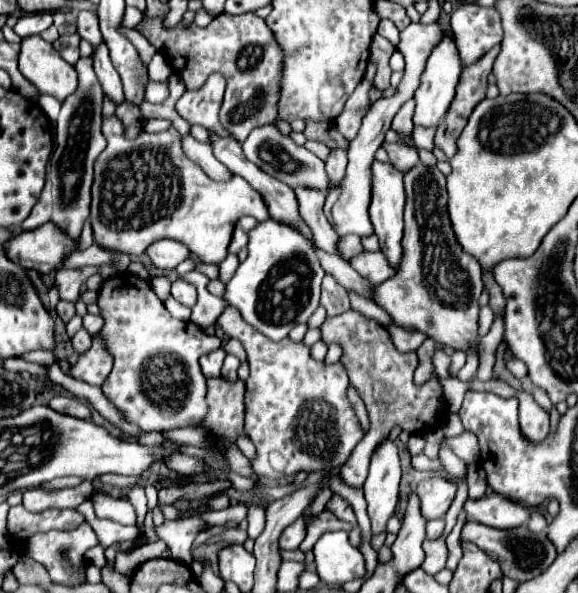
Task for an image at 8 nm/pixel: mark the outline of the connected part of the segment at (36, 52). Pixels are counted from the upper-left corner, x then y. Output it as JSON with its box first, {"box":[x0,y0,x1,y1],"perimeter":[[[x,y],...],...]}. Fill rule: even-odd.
{"box":[18,35,78,101],"perimeter":[[[40,35],[22,39],[18,67],[40,93],[52,95],[58,101],[64,101],[64,97],[76,91],[78,75],[74,65],[66,63],[54,45]]]}

